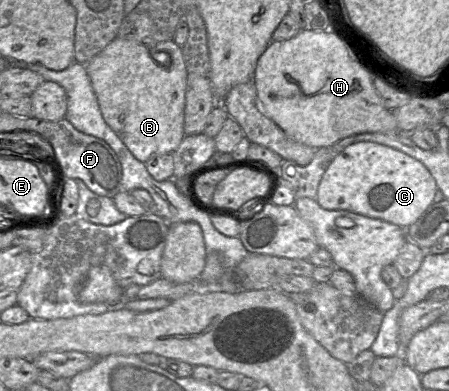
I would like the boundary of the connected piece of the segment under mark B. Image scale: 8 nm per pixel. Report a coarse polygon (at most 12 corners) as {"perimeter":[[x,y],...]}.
{"perimeter":[[116,37],[85,64],[101,114],[145,163],[185,137],[173,40]]}

